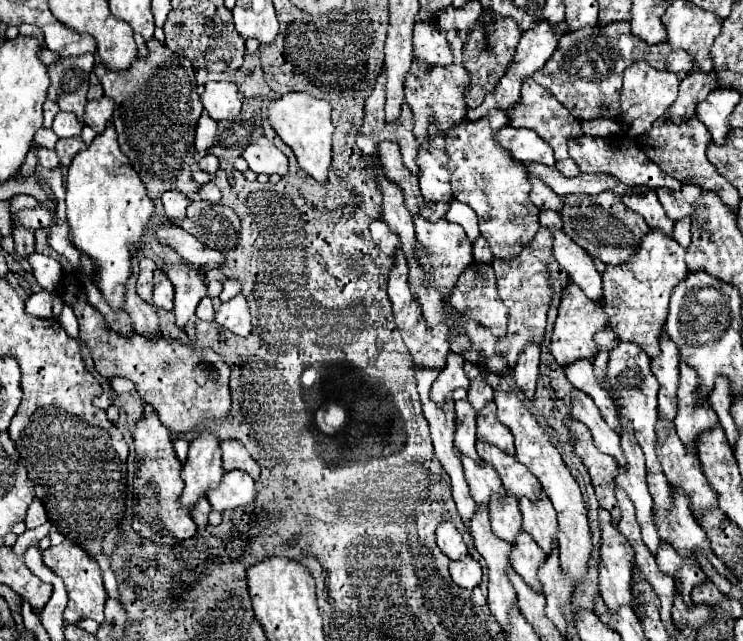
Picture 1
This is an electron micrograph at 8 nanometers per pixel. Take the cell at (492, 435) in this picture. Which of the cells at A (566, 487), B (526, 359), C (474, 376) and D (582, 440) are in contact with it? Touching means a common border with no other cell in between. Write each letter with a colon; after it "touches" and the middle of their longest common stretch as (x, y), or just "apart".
A: touches (505, 426)
B: apart
C: touches (484, 407)
D: apart

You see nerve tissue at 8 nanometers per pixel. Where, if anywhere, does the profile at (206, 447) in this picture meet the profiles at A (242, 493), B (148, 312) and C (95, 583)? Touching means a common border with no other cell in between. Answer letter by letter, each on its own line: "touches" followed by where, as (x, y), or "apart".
A: touches (217, 486)
B: apart
C: apart

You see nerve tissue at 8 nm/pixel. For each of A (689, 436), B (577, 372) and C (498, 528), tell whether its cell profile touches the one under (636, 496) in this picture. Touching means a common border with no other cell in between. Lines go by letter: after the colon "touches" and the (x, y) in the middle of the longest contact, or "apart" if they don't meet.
A: apart
B: touches (620, 424)
C: apart

